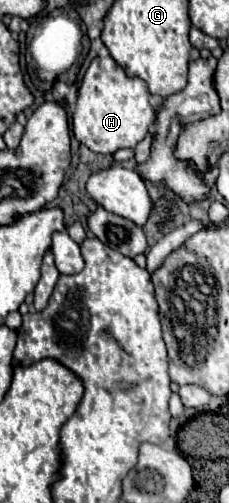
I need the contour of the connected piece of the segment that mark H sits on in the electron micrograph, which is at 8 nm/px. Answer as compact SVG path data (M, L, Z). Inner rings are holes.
M94 58L80 84L76 112L72 116L74 136L90 150L112 154L118 148L134 148L150 132L156 112L150 104L150 92L142 78L132 78L114 58Z

